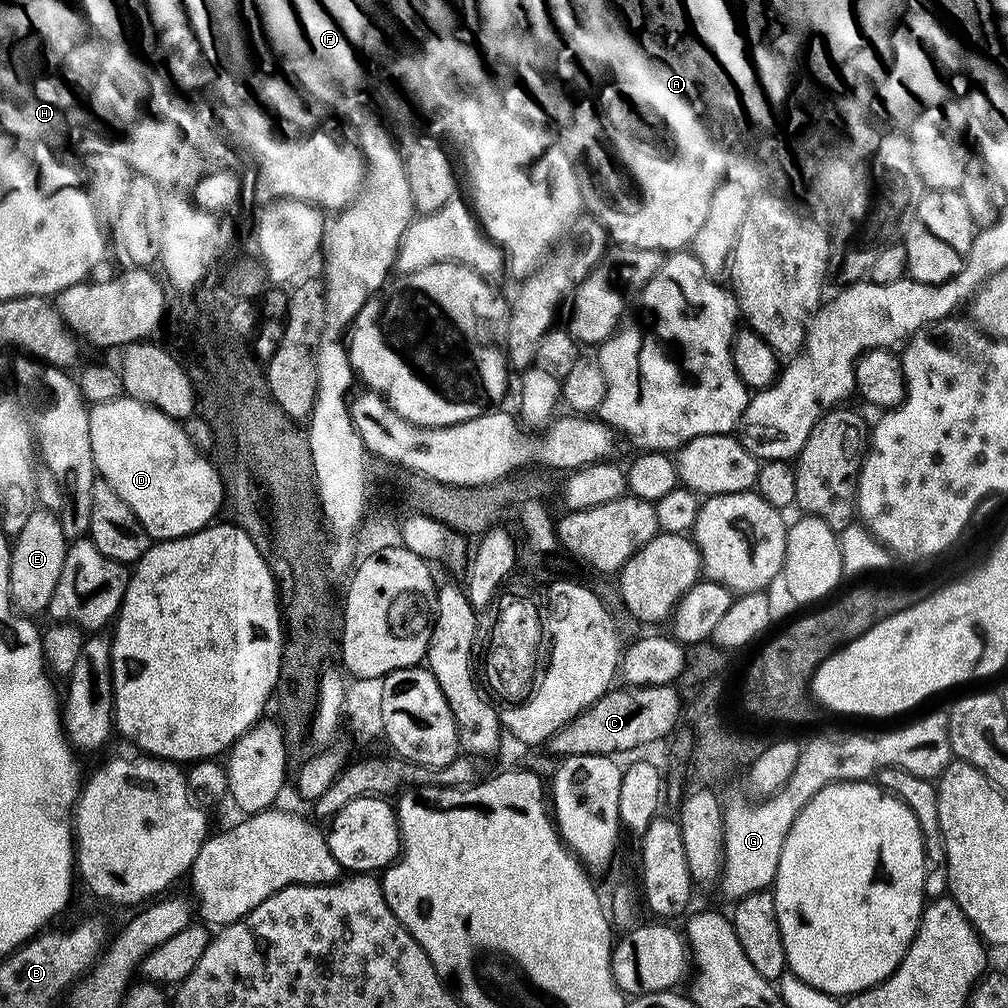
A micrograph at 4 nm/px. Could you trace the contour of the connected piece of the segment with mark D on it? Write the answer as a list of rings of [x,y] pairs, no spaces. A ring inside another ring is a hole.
[[[121,398],[91,405],[90,446],[94,454],[99,479],[105,480],[130,506],[153,541],[177,540],[207,528],[217,519],[216,511],[226,500],[226,484],[221,473],[199,452],[191,435],[171,416],[162,414],[157,408],[143,404],[141,400]]]

